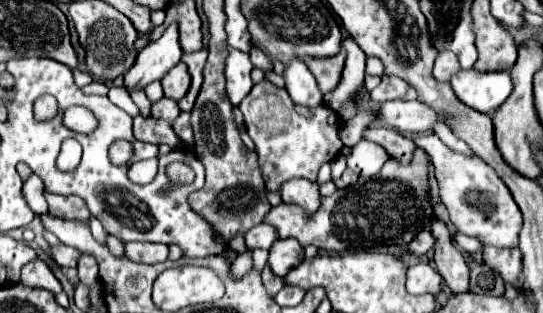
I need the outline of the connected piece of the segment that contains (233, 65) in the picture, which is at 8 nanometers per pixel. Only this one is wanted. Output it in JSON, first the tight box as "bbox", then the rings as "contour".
{"bbox":[225,49,251,105],"contour":[[[229,49],[227,65],[225,65],[225,77],[227,77],[227,93],[233,105],[239,105],[251,91],[251,61],[247,53],[241,53],[237,49]]]}

